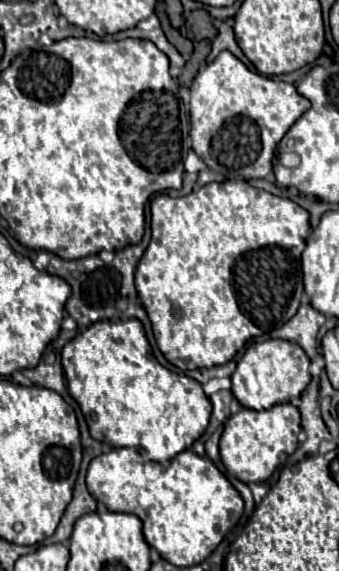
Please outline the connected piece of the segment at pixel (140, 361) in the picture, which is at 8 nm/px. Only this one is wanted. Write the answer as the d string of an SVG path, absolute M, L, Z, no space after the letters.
M138 319L92 323L88 329L64 345L62 367L68 381L68 391L80 405L90 435L112 447L130 447L136 449L144 459L168 465L178 453L186 451L208 427L212 403L202 391L202 385L192 377L172 373L154 359L144 327Z

